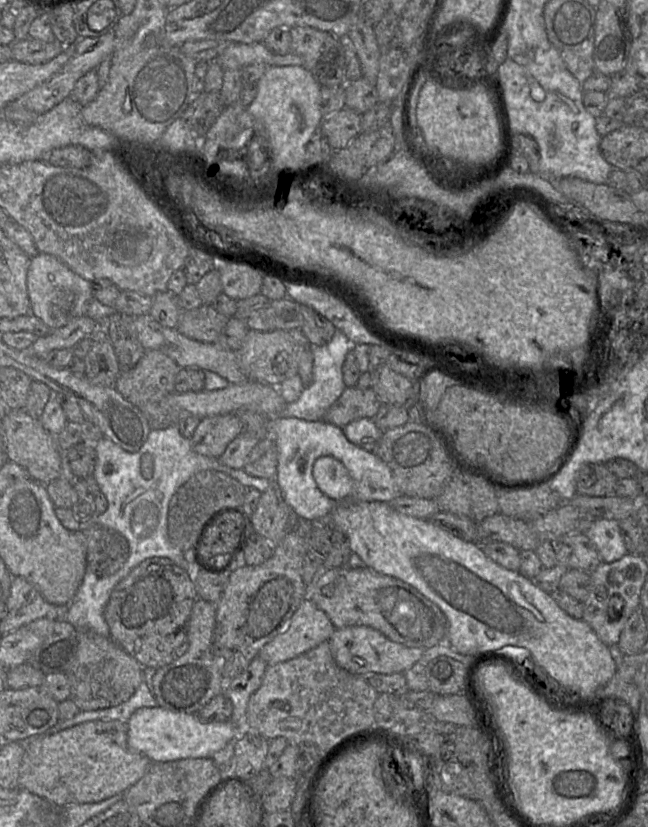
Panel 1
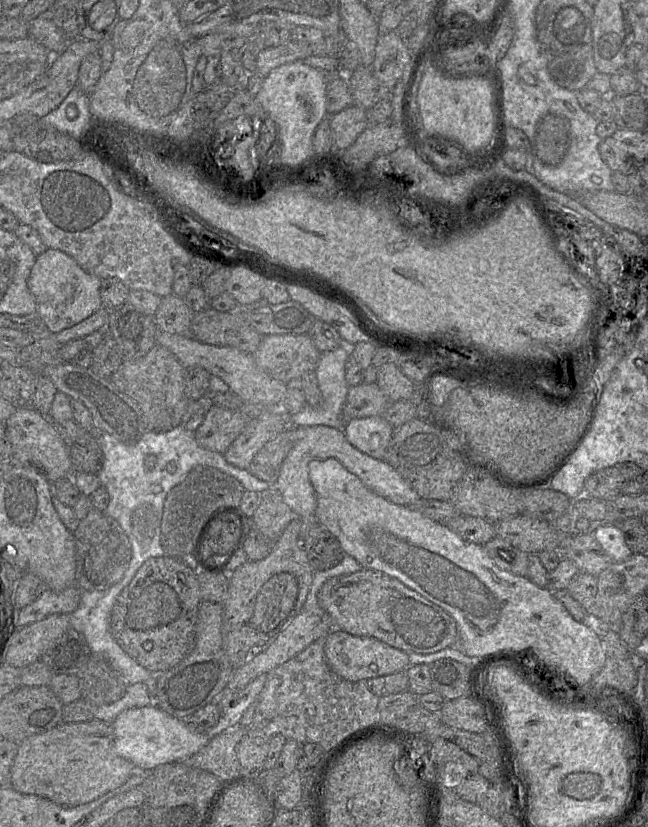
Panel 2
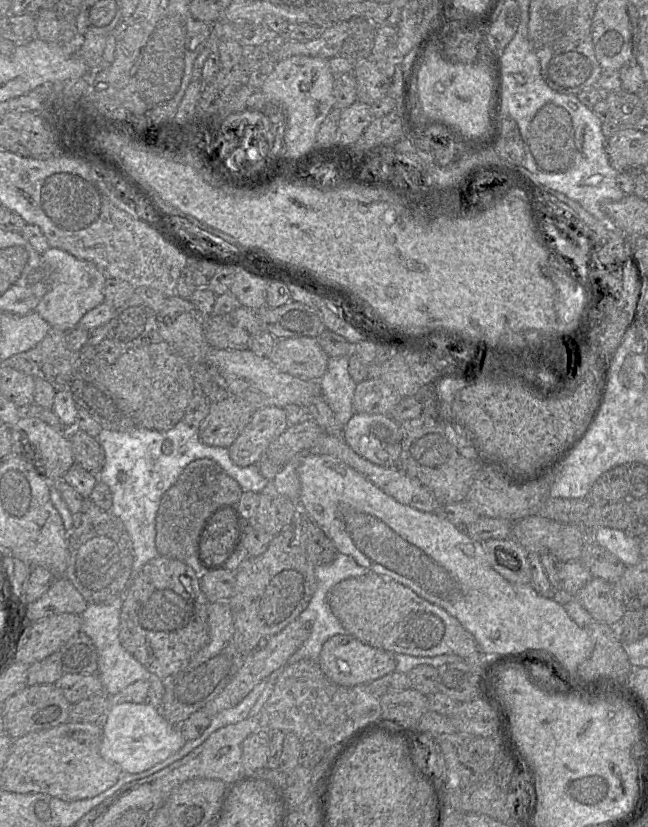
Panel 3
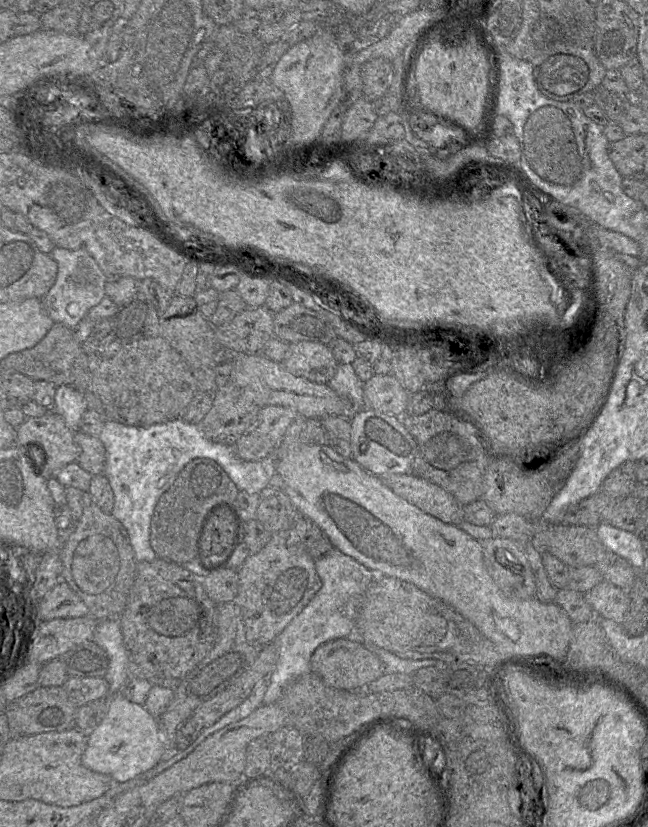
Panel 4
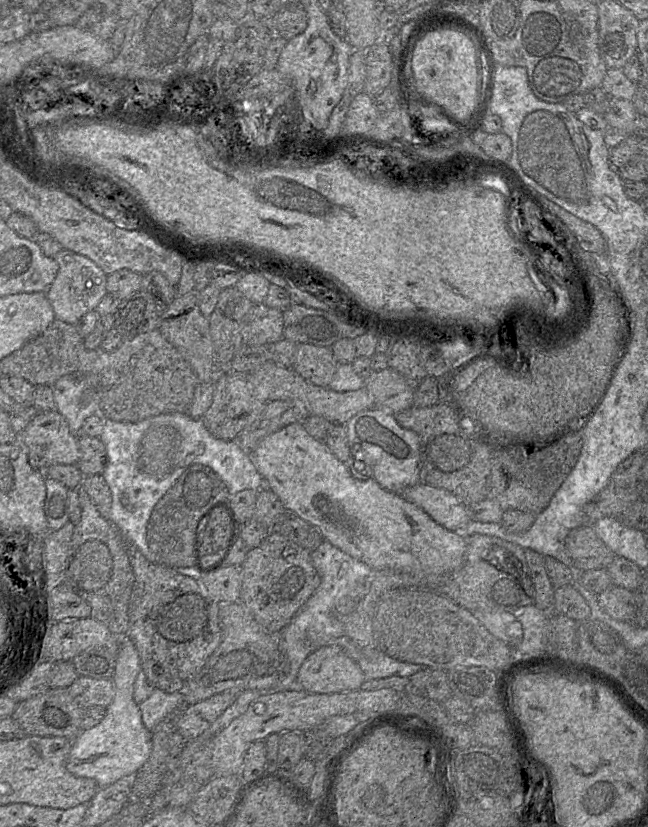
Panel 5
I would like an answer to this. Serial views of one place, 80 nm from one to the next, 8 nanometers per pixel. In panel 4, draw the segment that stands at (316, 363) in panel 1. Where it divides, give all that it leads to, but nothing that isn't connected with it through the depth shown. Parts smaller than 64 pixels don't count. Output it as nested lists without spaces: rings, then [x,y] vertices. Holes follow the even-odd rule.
[[[338,364],[334,376],[327,385],[339,396],[349,400],[356,411],[365,408],[364,383],[357,377],[351,364]]]

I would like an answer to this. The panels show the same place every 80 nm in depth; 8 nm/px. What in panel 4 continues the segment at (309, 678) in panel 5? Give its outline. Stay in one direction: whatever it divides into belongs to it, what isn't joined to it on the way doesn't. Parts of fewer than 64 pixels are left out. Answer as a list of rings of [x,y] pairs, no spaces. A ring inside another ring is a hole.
[[[339,638],[320,645],[310,659],[311,671],[328,686],[347,691],[365,691],[366,686],[384,674],[380,658],[362,643],[348,638]]]

